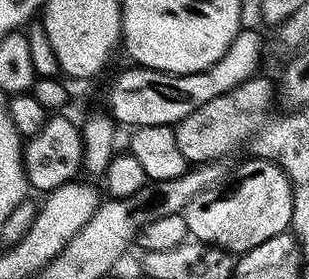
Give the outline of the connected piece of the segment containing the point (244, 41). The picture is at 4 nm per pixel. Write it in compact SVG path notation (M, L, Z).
M240 30L229 50L213 62L205 70L197 70L193 74L173 74L162 72L142 66L130 66L111 84L107 92L106 111L115 121L116 125L128 124L128 129L134 130L141 126L177 125L197 106L205 106L205 102L217 98L220 94L232 92L237 85L250 80L260 71L259 59L263 56L263 40L258 31Z

